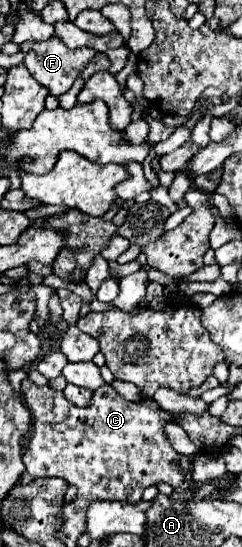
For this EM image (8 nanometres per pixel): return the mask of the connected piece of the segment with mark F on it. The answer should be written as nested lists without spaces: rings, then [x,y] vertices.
[[[58,37],[36,43],[24,57],[32,77],[50,89],[50,95],[66,93],[86,63],[94,57],[94,49],[68,49]]]

